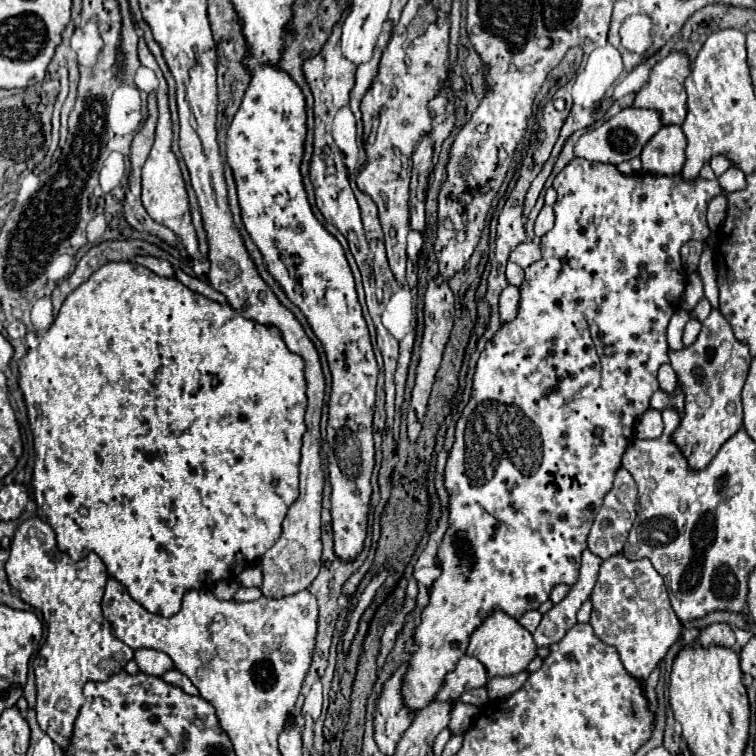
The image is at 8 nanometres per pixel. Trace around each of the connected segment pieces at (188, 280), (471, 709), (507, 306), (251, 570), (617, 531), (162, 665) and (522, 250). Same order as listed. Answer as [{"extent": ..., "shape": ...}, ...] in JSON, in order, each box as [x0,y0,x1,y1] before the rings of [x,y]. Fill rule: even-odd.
[{"extent":[175,270,227,304],"shape":[[[175,270],[175,278],[177,278],[179,282],[183,282],[187,288],[191,288],[191,290],[195,290],[195,292],[199,292],[199,294],[215,300],[215,302],[227,304],[227,298],[225,298],[221,292],[215,292],[215,290],[211,288],[211,284],[207,284],[207,282],[199,280],[199,278],[193,278],[193,276],[187,276],[187,274],[181,272],[181,270]]]},{"extent":[449,704,479,734],"shape":[[[457,704],[451,712],[451,722],[449,722],[449,730],[453,734],[457,732],[463,732],[471,726],[471,720],[475,720],[479,708],[477,706],[471,706],[471,704]]]},{"extent":[499,286,519,322],"shape":[[[507,286],[501,292],[499,308],[501,308],[503,322],[511,322],[515,318],[515,312],[519,312],[519,288],[517,286]]]},{"extent":[239,564,263,588],"shape":[[[257,564],[245,568],[241,574],[239,574],[239,584],[241,586],[247,586],[247,588],[259,588],[263,584],[263,574],[261,574],[261,568]]]},{"extent":[589,468,637,558],"shape":[[[621,468],[617,472],[617,476],[615,476],[615,484],[613,484],[611,492],[607,492],[601,510],[597,512],[597,516],[593,520],[593,526],[591,526],[591,532],[589,532],[589,548],[591,548],[591,552],[595,552],[601,558],[607,558],[607,556],[615,556],[615,554],[619,554],[623,550],[623,544],[625,544],[625,540],[629,536],[629,530],[633,526],[633,520],[637,516],[635,506],[637,506],[635,480],[625,468]]]},{"extent":[135,648,173,676],"shape":[[[149,648],[135,650],[135,662],[139,664],[139,670],[149,676],[161,676],[163,672],[173,668],[173,660],[165,652]]]},{"extent":[511,240,541,268],"shape":[[[533,240],[533,242],[523,242],[519,244],[513,252],[511,252],[511,262],[519,264],[521,268],[527,268],[529,264],[537,262],[541,258],[541,250],[539,250],[539,242]]]}]

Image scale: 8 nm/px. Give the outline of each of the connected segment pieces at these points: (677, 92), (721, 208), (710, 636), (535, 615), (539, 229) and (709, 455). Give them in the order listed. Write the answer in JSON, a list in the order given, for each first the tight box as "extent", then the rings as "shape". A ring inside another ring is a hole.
[{"extent":[635,52,691,126],"shape":[[[671,52],[653,66],[649,84],[637,92],[635,106],[663,112],[663,124],[681,126],[687,116],[687,94],[683,88],[691,72],[689,58],[683,52]]]},{"extent":[707,194,727,232],"shape":[[[723,194],[711,198],[709,206],[707,206],[707,222],[709,222],[709,228],[715,232],[721,222],[725,220],[725,214],[727,214],[727,200]]]},{"extent":[697,622,735,648],"shape":[[[721,622],[721,624],[711,624],[711,626],[705,628],[705,632],[699,634],[697,642],[699,642],[701,646],[721,644],[721,646],[731,648],[731,646],[735,644],[735,630],[733,630],[729,624],[725,624],[725,622]]]},{"extent":[519,610,541,632],"shape":[[[531,610],[531,612],[525,612],[521,618],[519,618],[519,622],[529,630],[529,632],[535,632],[535,628],[539,626],[539,620],[541,620],[541,612],[539,610]]]},{"extent":[535,206,555,238],"shape":[[[543,206],[543,210],[539,212],[537,220],[535,220],[535,234],[537,238],[541,238],[545,232],[549,232],[553,228],[553,222],[555,222],[555,212],[553,212],[553,206]]]},{"extent":[669,310,751,470],"shape":[[[713,310],[691,348],[683,348],[677,354],[669,352],[669,358],[685,396],[685,414],[671,434],[671,442],[681,450],[691,470],[705,470],[721,444],[743,426],[741,388],[747,378],[751,354],[745,342],[735,340],[721,312]]]}]

